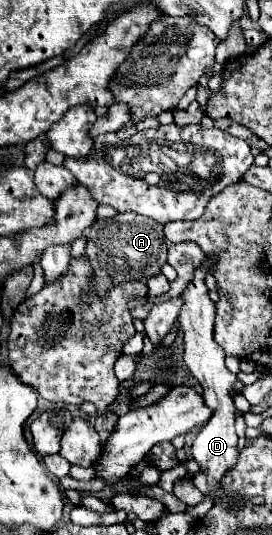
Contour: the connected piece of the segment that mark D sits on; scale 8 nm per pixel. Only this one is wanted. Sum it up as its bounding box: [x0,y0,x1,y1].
[178,260,238,500]

